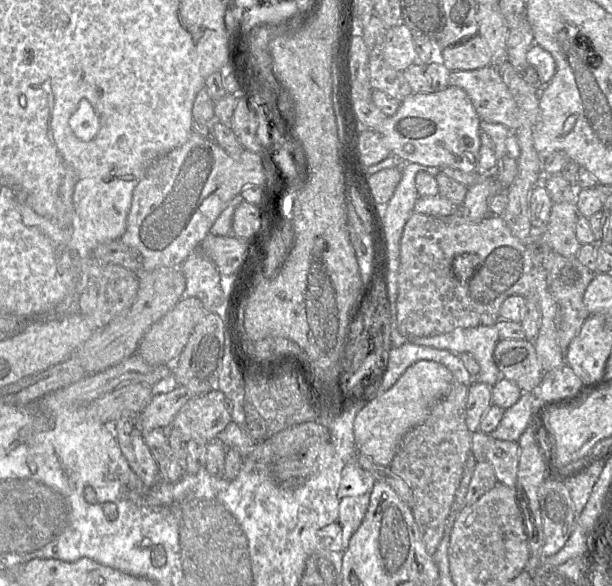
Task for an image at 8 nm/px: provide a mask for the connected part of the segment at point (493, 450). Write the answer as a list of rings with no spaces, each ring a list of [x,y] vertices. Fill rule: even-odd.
[[[476,431],[472,433],[471,452],[477,462],[489,462],[492,465],[499,483],[515,487],[519,464],[517,442],[495,439]]]

